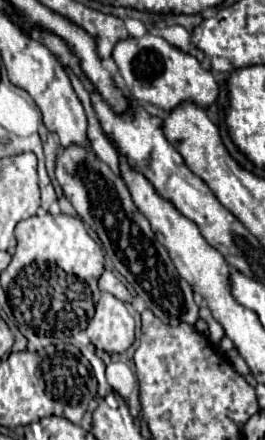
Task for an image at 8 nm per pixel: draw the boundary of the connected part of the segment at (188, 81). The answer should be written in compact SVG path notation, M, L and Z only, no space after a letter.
M146 33L140 39L118 41L112 59L116 61L126 89L142 103L156 107L160 113L174 111L180 103L194 103L202 109L212 107L218 101L220 85L210 69L204 69L196 57L172 47L164 37Z

